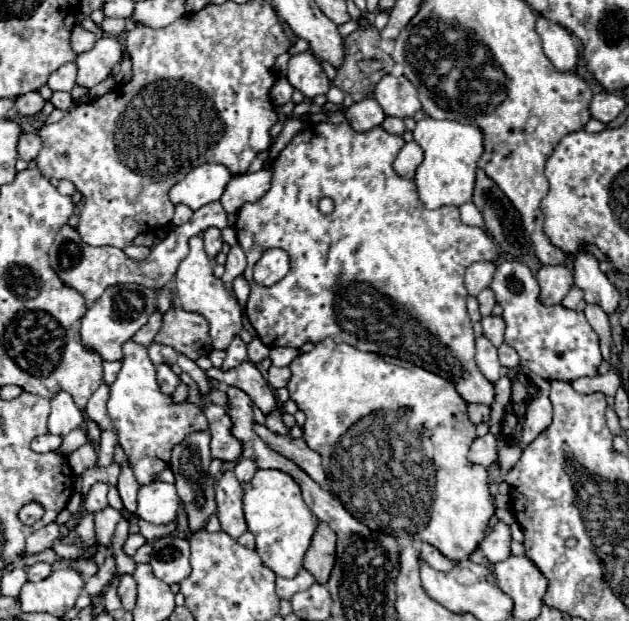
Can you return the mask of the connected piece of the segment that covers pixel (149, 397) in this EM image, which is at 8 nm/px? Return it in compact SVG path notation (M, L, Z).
M128 340L124 342L122 352L122 368L110 386L106 408L118 432L118 442L134 470L134 476L144 486L150 484L152 478L168 466L168 454L176 442L184 440L184 434L190 434L192 430L208 430L209 423L196 404L172 404L172 396L160 392L154 364L150 362L144 346Z

